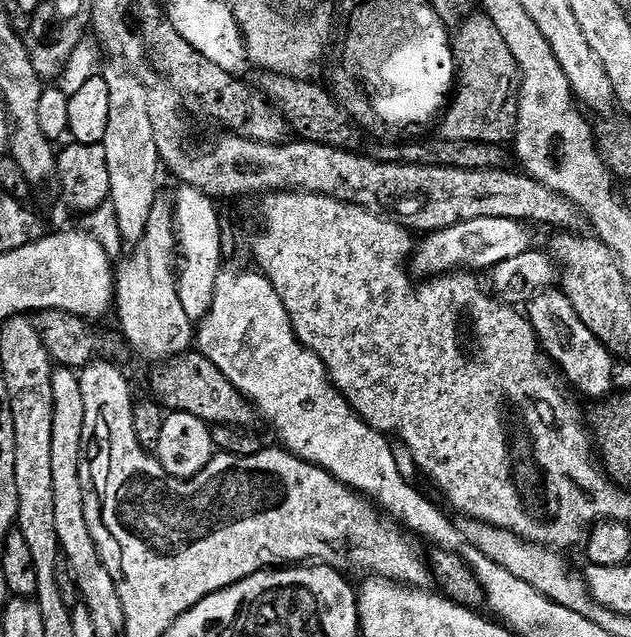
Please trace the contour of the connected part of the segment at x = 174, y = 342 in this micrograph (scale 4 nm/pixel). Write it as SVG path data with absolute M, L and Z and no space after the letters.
M159 197L154 200L154 208L148 217L148 225L144 237L133 248L134 256L123 267L116 271L116 311L122 322L122 331L126 339L148 359L165 361L173 356L191 350L196 339L195 324L184 313L184 305L180 305L178 292L178 272L176 270L176 240L174 223L174 203L168 198Z

